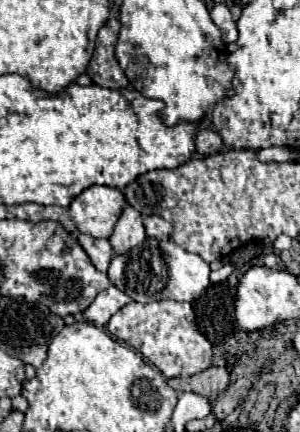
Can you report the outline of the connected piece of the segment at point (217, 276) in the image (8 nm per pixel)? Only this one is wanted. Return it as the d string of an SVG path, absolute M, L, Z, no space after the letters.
M227 263L220 269L216 271L211 271L210 281L213 284L224 282L227 280L227 278L233 271L234 271L234 266L231 263Z

